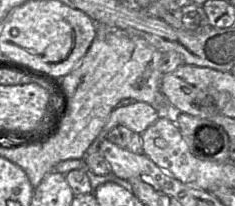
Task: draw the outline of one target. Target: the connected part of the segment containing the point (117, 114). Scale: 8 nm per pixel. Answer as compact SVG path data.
M134 102L127 106L118 105L113 109L102 131L87 149L86 155L99 150L102 140L107 133L118 125L123 125L137 134L143 133L160 117L159 112L145 102Z

